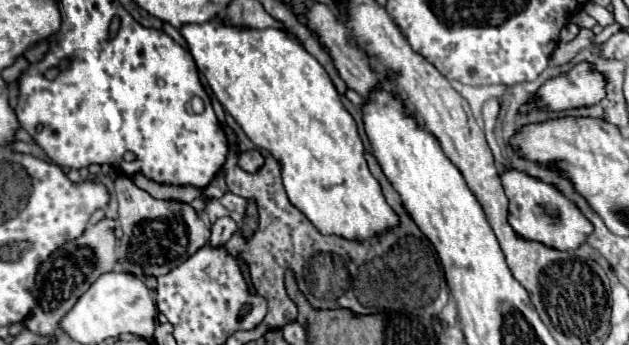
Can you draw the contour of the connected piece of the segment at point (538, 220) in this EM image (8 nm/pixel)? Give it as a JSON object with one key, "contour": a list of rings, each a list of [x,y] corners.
{"contour":[[[514,169],[502,173],[500,177],[502,177],[506,197],[510,199],[508,223],[514,227],[514,231],[520,237],[540,241],[540,243],[560,249],[560,251],[574,251],[592,233],[592,225],[588,223],[588,219],[584,219],[584,215],[580,215],[578,207],[574,203],[570,203],[552,185],[546,185],[546,183],[542,183],[530,175],[524,175],[520,171],[514,171]]]}

